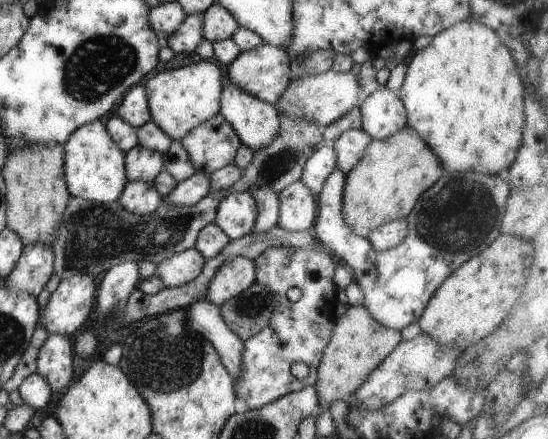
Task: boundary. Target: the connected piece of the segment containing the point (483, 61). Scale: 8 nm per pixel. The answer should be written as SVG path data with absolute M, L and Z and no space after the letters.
M470 17L464 19L464 21L458 21L456 25L444 29L444 31L440 31L438 35L432 37L432 41L430 41L428 47L419 50L416 56L412 57L412 61L408 63L405 79L398 89L400 99L404 103L404 109L407 113L406 127L413 129L414 132L422 137L422 141L432 149L432 153L436 155L437 160L440 161L440 165L444 167L446 172L480 171L482 175L484 173L497 175L500 171L510 169L510 165L516 161L516 154L518 153L518 149L520 149L523 134L525 122L523 97L525 86L522 83L519 65L512 57L510 49L498 37L498 33L490 29L490 27L482 25L479 21L474 21L474 18Z

